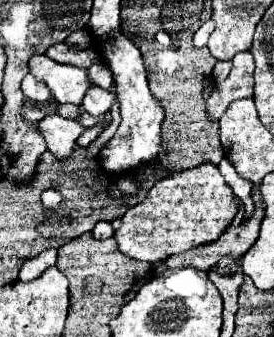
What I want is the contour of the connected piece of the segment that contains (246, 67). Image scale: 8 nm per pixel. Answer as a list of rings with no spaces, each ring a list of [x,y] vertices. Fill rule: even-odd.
[[[250,51],[236,53],[232,63],[234,65],[232,65],[232,71],[230,71],[228,79],[224,83],[216,85],[216,89],[212,91],[212,95],[208,99],[208,113],[214,121],[220,119],[220,115],[228,107],[228,103],[232,103],[236,99],[242,99],[242,97],[252,97],[254,59],[252,59]]]

